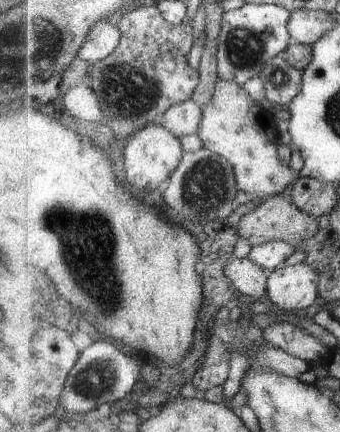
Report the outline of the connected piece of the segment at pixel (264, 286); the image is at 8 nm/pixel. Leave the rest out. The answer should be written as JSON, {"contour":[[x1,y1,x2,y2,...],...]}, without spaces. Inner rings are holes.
{"contour":[[248,257,230,261,225,275,237,293,254,297,254,301,268,295,269,271,264,271]]}

